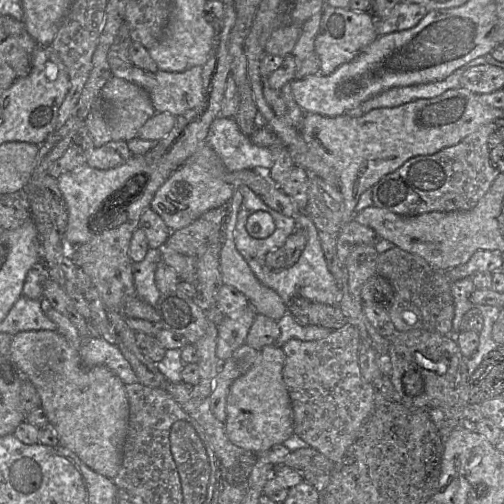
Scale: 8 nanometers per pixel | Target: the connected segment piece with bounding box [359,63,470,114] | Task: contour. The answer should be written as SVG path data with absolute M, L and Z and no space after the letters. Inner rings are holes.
M470 63L455 70L442 81L391 88L371 97L363 102L359 108L365 114L376 108L396 107L417 99L434 98L448 89L458 88L461 76L468 68L470 68Z

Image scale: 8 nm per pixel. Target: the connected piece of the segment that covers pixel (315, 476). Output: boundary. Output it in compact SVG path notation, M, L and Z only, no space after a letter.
M307 447L291 451L284 459L281 465L274 466L288 466L297 470L302 476L303 480L315 487L319 492L322 492L328 485L331 475L334 471L334 463L325 457L322 453L314 448Z

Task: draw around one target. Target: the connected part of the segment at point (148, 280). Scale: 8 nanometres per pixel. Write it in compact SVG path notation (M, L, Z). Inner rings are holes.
M149 248L144 259L133 265L137 297L153 307L162 295L155 281L156 270L161 261L161 250Z

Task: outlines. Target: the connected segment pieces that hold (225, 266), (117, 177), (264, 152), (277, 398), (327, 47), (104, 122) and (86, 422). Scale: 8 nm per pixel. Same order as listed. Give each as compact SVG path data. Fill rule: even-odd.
M235 189L232 199L227 204L227 217L224 221L224 243L220 253L221 284L232 286L244 294L248 300L248 305L250 305L257 314L265 315L278 321L289 312L286 303L277 292L265 287L258 281L248 262L237 250L235 245L234 230L237 225L237 218L241 208L242 199L243 197L240 189Z
M143 154L133 155L127 162L111 169L101 170L85 164L59 176L57 178L58 187L68 209L68 222L62 234L67 247L77 247L88 242L93 236L92 220L95 213L103 211L106 207L101 208L106 202L109 202L117 194L126 191L132 185L137 185L137 189L140 189L136 180L138 177L146 176L147 172L148 164L145 154ZM124 187L126 188L122 189Z
M216 118L205 141L220 157L228 171L270 169L274 165L271 150L255 145L250 137L240 131L233 118Z
M274 344L267 345L258 351L253 366L231 385L226 401L227 417L224 426L228 439L234 445L257 453L283 443L293 434L294 414L283 381L284 363L283 349Z
M326 5L321 11L320 28L314 47L320 60L320 73L328 75L340 65L351 61L377 37L375 18L372 13Z
M114 76L102 87L101 98L105 109L102 109L96 100L96 108L91 110L85 120L85 127L96 147L113 140L128 142L137 137L140 128L156 113L148 90Z
M31 330L13 336L8 356L35 387L59 446L69 449L89 468L113 479L122 465L129 401L125 384L103 365L85 368L79 350L59 332Z

